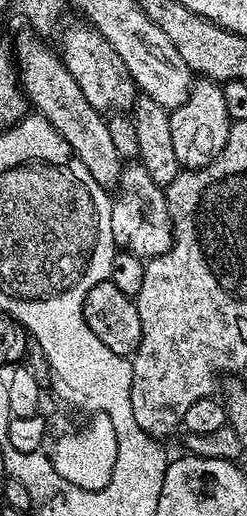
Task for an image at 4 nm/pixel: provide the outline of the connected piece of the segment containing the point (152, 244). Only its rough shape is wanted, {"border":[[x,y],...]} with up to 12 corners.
{"border":[[143,164],[120,171],[117,249],[145,262],[172,249],[165,189]]}

